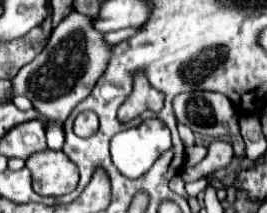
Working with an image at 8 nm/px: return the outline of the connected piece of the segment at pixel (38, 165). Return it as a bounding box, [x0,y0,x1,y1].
[27,148,77,196]

